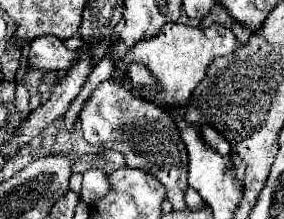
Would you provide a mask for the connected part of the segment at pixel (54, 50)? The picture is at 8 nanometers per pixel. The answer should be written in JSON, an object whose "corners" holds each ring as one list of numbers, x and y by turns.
{"corners":[[38,36,30,44,30,68,46,68,56,72,70,70,82,58,80,50,68,50,56,36]]}

